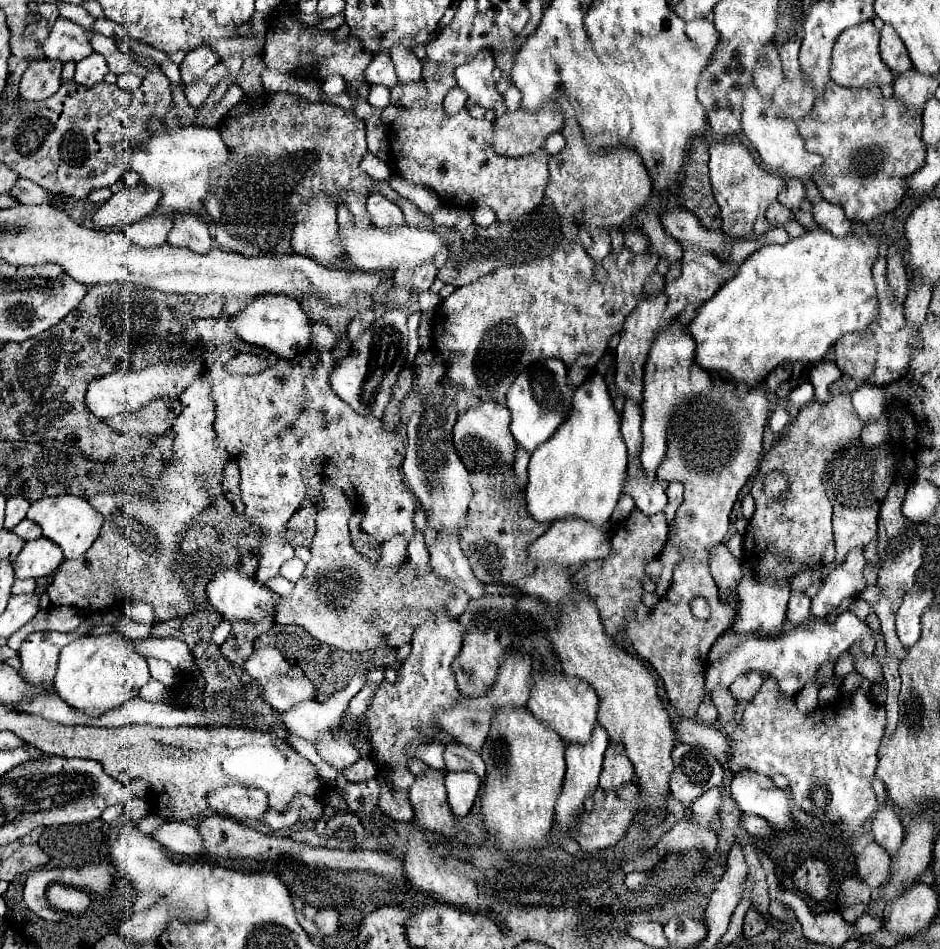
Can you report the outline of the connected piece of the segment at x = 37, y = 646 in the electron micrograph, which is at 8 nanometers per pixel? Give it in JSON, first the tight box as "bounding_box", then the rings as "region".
{"bounding_box":[19,621,91,685],"region":[[[83,621],[79,629],[71,633],[59,633],[59,631],[31,633],[19,647],[21,675],[29,683],[51,685],[57,671],[57,657],[59,657],[61,647],[71,643],[75,637],[87,635],[89,629],[91,629],[91,623]]]}

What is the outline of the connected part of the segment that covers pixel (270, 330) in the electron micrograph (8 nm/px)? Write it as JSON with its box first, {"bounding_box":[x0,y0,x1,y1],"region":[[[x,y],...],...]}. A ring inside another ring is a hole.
{"bounding_box":[229,295,311,359],"region":[[[261,295],[237,317],[229,317],[229,321],[239,339],[271,351],[279,359],[293,359],[311,345],[311,319],[303,313],[299,303],[287,295]]]}

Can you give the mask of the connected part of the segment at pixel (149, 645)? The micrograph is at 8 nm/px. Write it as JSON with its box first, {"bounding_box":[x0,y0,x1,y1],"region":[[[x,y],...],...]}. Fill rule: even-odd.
{"bounding_box":[131,637,195,673],"region":[[[149,637],[145,641],[131,639],[131,643],[135,643],[135,649],[143,657],[163,659],[163,661],[171,663],[181,673],[187,673],[187,671],[191,673],[193,671],[193,665],[195,665],[193,659],[195,659],[195,655],[179,639],[155,639],[155,637]]]}

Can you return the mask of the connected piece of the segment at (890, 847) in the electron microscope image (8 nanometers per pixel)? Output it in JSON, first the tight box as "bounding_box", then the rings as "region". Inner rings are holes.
{"bounding_box":[873,805,903,855],"region":[[[879,805],[877,815],[873,819],[873,835],[875,841],[889,851],[889,855],[895,855],[903,841],[903,825],[891,805]]]}

